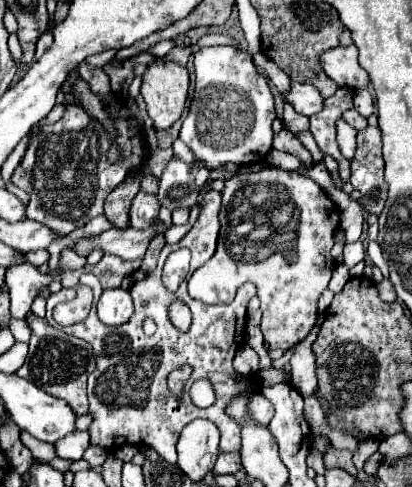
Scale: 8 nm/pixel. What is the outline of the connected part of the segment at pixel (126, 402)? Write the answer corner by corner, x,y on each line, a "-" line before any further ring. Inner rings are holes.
209,191
203,199
203,209
201,209
201,215
199,215
197,223
193,225
193,229
179,243
165,245
161,255
159,255
157,269
151,275
147,275
143,281
135,281
131,285
129,293
131,293
131,299
135,305
135,313
123,327
107,327
107,325
99,323
96,304
103,289
98,277
89,275
92,273
81,275
81,283
90,286
94,295
93,307
85,321
71,325
71,327
63,327
63,325
55,323
55,319
51,315
53,307
57,303
63,303
63,301
69,301
75,297
75,289
63,287
59,293
55,293
47,299
49,325
55,329
61,329
61,331
67,331
69,335
75,335
75,337
89,341
93,345
95,355
99,355
97,369
89,375
89,387
87,387
89,411
95,415
95,421
89,427
93,445
103,445
107,449
115,449
115,447
121,447
123,443
139,445
143,439
143,445
155,449
163,461
177,463
175,445
179,441
183,427
187,423
191,423
193,419
205,417
205,419
213,421
215,425
219,425
221,439
235,439
235,453
239,453
241,451
241,425
225,413
229,403
239,393
247,395
249,415
255,423
267,425
271,421
273,407
263,397
263,393
257,391
261,387
259,387
259,381
255,379
255,375
241,375
231,367
231,361
233,361
239,345
243,343
245,309
247,309
249,299
255,297
255,285
253,283
241,285
237,289
233,303
229,303
229,305
205,305
201,301
189,299
187,281
183,281
175,293
169,293
161,283
161,267
167,259
167,251
177,251
181,247
187,247
191,251
191,267
193,269
201,267
203,261
211,259
215,245
217,245
217,235
219,235
219,219
217,219
219,209
221,209
221,193
-
173,301
183,301
191,309
193,321
191,321
191,327
187,333
181,333
169,321
169,307
-
147,317
151,317
157,323
157,333
153,337
145,337
145,333
143,333
143,321
-
135,343
145,343
145,345
135,345
-
185,363
193,367
193,375
191,375
187,387
199,379
209,379
213,383
215,403
211,407
201,409
201,407
193,405
189,391
185,393
183,401
177,401
173,397
173,393
169,391
167,375

